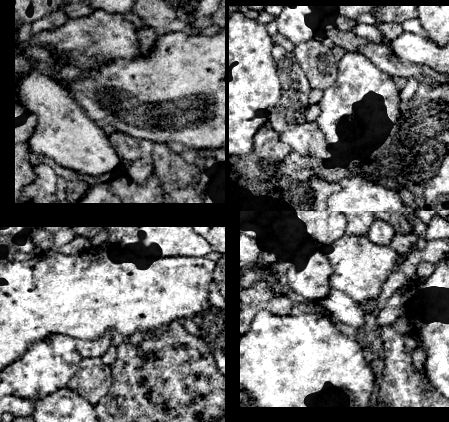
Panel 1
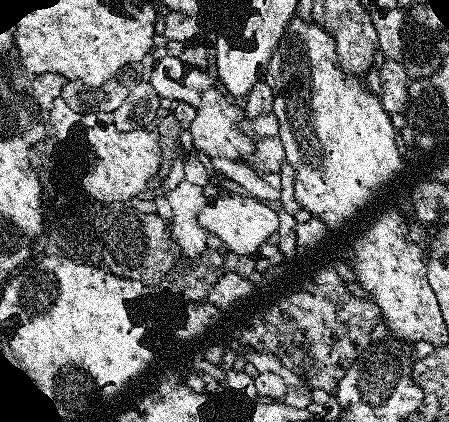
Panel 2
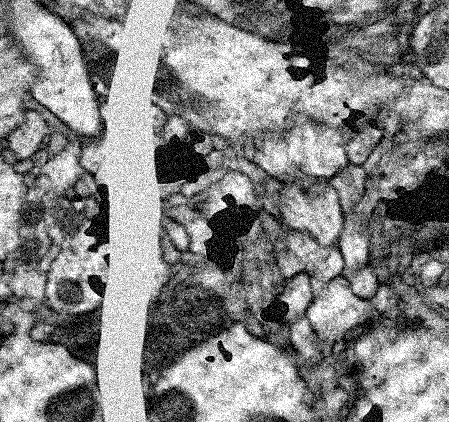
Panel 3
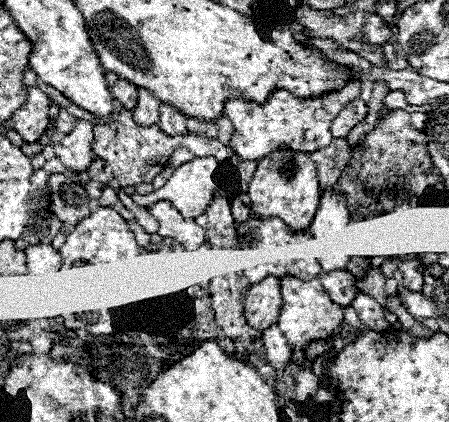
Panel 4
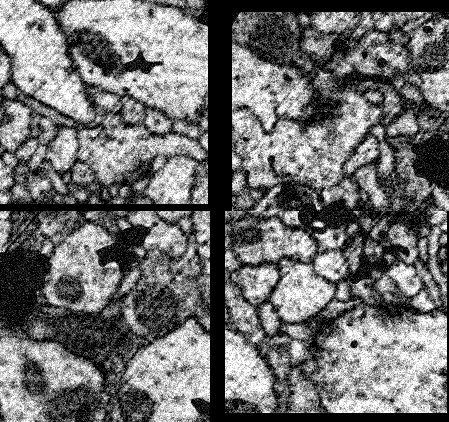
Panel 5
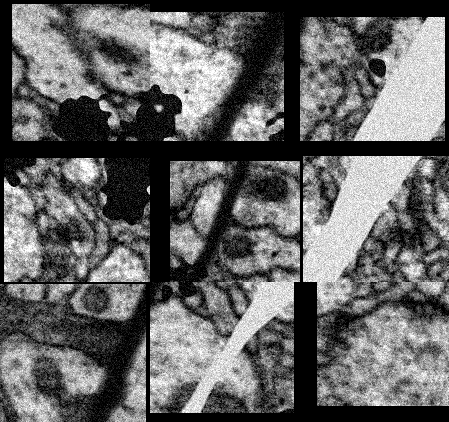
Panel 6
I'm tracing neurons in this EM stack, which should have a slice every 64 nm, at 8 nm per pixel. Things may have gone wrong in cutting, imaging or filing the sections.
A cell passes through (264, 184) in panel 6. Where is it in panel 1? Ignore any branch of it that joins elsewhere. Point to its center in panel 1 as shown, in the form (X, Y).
(65, 418)

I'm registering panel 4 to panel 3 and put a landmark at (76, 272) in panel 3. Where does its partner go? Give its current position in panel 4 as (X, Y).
(91, 254)

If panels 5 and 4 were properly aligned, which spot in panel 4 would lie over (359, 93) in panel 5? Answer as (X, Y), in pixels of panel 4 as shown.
(351, 67)

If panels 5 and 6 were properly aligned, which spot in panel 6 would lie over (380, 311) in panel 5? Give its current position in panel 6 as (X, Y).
(408, 310)

